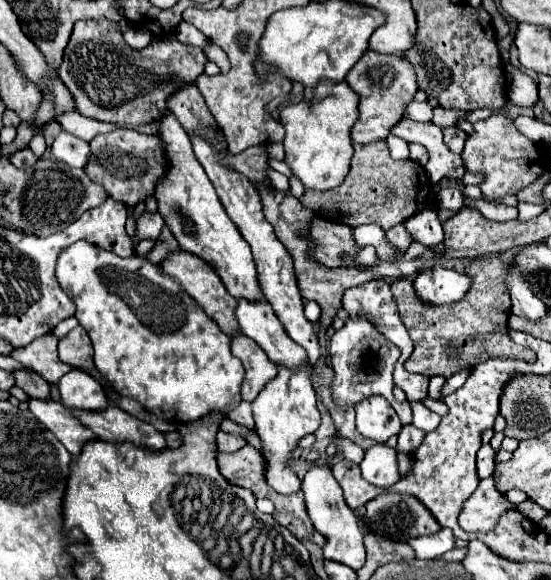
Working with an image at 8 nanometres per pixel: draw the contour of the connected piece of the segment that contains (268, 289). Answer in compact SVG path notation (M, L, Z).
M194 136L192 138L192 146L194 146L194 154L198 158L198 162L202 164L202 168L206 170L210 182L216 188L216 194L220 198L220 202L224 204L230 220L236 224L236 228L240 230L240 234L244 236L244 240L250 244L254 260L256 260L256 270L258 270L258 280L260 280L260 288L266 296L266 300L272 304L274 314L280 318L280 322L284 324L288 336L298 342L306 352L308 358L312 360L312 364L316 364L320 352L318 352L318 338L314 332L312 322L304 316L304 306L302 306L302 296L298 290L298 282L296 282L296 274L294 274L294 264L292 264L292 256L288 254L286 246L276 238L272 224L266 222L264 214L262 214L262 202L258 198L258 192L254 186L250 186L250 180L244 174L232 172L226 166L220 164L220 156L224 152L216 150L214 146L210 146L204 138Z

